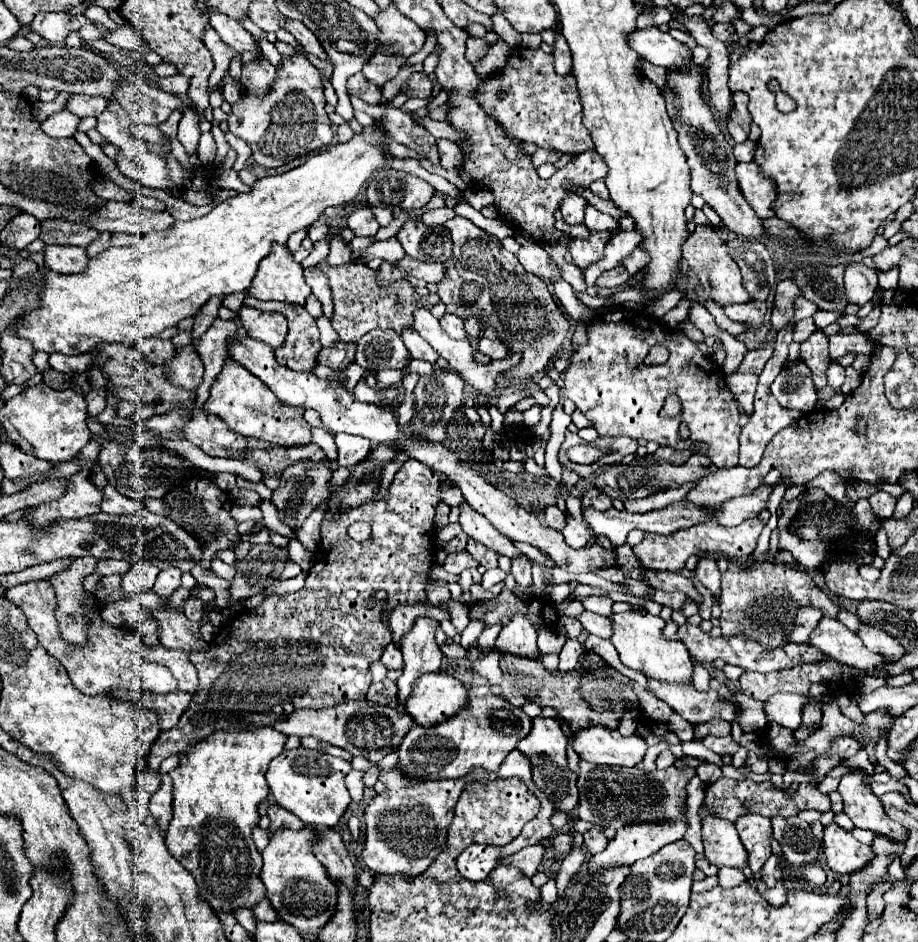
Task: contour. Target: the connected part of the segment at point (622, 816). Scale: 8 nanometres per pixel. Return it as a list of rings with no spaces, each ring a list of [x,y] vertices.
[[[580,760],[578,816],[580,820],[586,822],[594,822],[602,826],[618,826],[618,828],[634,822],[678,818],[684,812],[684,796],[682,796],[684,786],[690,782],[694,774],[696,770],[690,766],[682,770],[670,766],[660,772],[658,770],[638,772],[638,768],[606,768]]]

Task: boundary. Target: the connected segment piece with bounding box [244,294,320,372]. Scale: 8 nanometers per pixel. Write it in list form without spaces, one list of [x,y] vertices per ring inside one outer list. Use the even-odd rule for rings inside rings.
[[[250,294],[246,296],[244,304],[266,310],[266,312],[280,312],[286,316],[288,336],[284,344],[274,350],[276,360],[282,366],[290,370],[298,370],[298,372],[306,372],[316,366],[316,356],[320,350],[318,328],[314,318],[308,314],[304,306],[286,304],[286,302],[262,302]]]

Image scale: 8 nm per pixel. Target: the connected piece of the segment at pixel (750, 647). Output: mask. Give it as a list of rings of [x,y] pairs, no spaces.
[[[684,624],[678,630],[680,640],[686,644],[686,648],[690,650],[690,656],[698,662],[698,664],[710,664],[716,658],[722,658],[726,664],[734,664],[740,666],[744,670],[756,670],[756,672],[774,672],[774,670],[786,670],[786,668],[794,668],[798,664],[804,662],[818,662],[818,660],[828,660],[830,656],[826,656],[826,652],[810,646],[810,644],[786,644],[786,646],[778,646],[778,648],[762,648],[758,642],[748,640],[744,636],[730,636],[730,638],[712,638],[710,634],[702,632],[700,626],[694,624]]]

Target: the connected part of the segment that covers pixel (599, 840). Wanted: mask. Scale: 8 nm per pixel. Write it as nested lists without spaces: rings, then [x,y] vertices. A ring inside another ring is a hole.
[[[596,826],[596,828],[590,828],[588,832],[584,832],[584,846],[590,854],[598,854],[606,848],[606,834]]]

